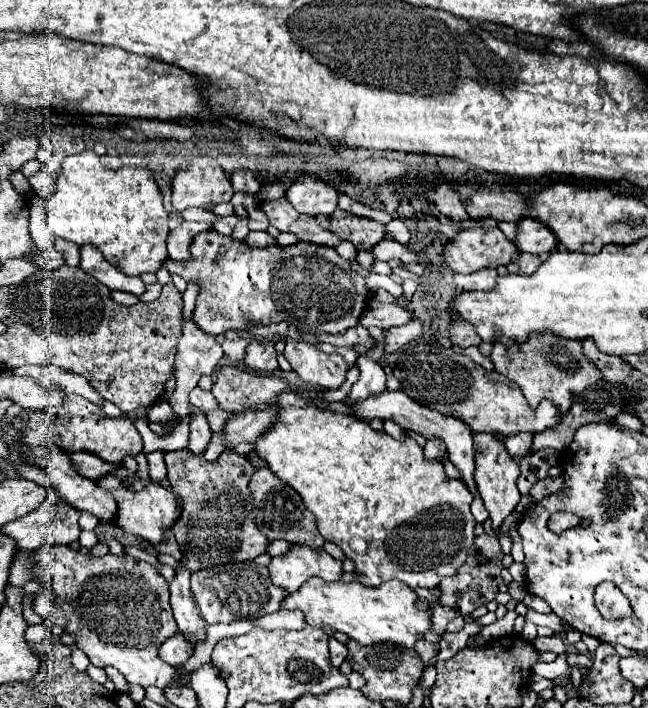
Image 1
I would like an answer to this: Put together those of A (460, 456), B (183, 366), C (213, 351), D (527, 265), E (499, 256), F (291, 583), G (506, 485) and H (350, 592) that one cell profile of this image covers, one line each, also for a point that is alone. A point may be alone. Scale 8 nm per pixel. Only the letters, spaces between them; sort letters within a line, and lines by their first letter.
A
B C
D
E
F
G
H

